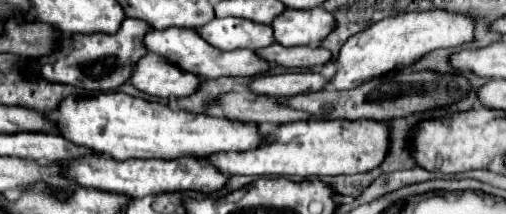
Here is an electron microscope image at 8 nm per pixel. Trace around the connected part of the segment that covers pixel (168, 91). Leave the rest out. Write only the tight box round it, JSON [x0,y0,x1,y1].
[129,53,201,97]

